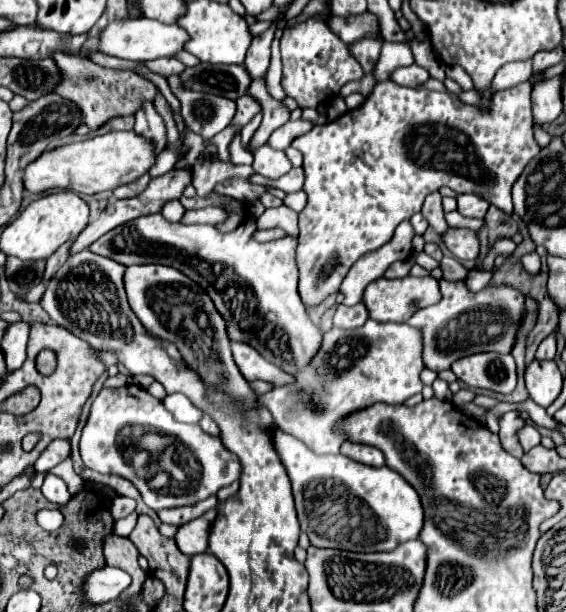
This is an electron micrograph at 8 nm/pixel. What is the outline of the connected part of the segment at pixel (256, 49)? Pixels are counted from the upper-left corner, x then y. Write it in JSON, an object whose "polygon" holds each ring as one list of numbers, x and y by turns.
{"polygon":[[276,23,264,31,262,35,252,39,252,45,248,47,248,55,246,55,246,69,252,73,252,77,260,77,266,73,268,65,270,65,270,45,274,39,274,31,276,31]]}

